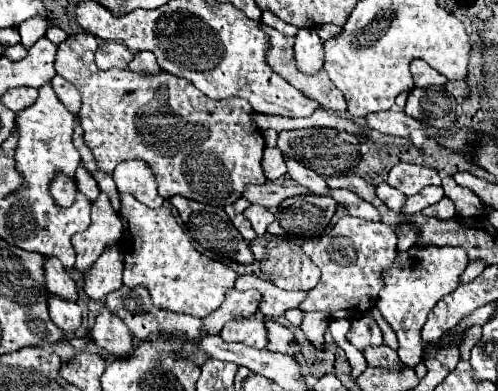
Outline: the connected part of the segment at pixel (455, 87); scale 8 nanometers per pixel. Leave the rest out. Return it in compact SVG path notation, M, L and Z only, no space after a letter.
M449 81L447 85L445 85L445 89L457 99L467 99L469 97L469 85L465 83L465 81Z

